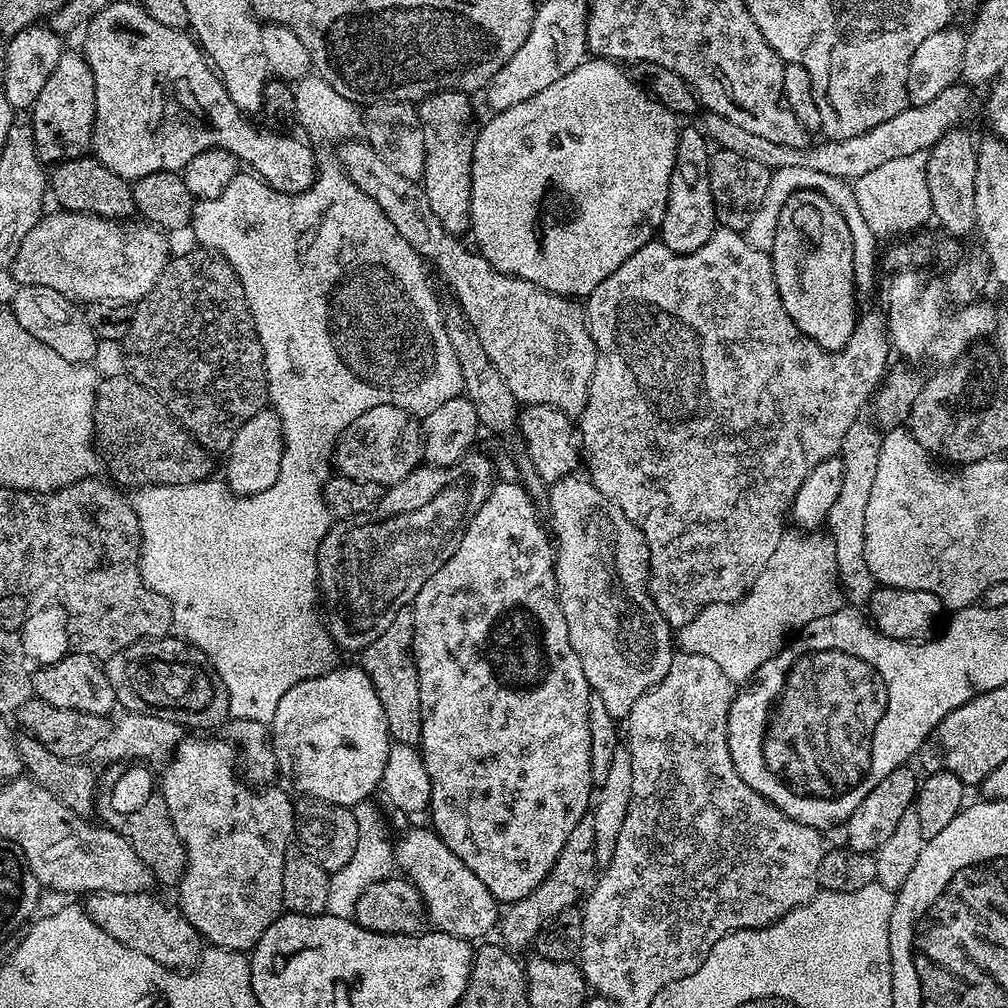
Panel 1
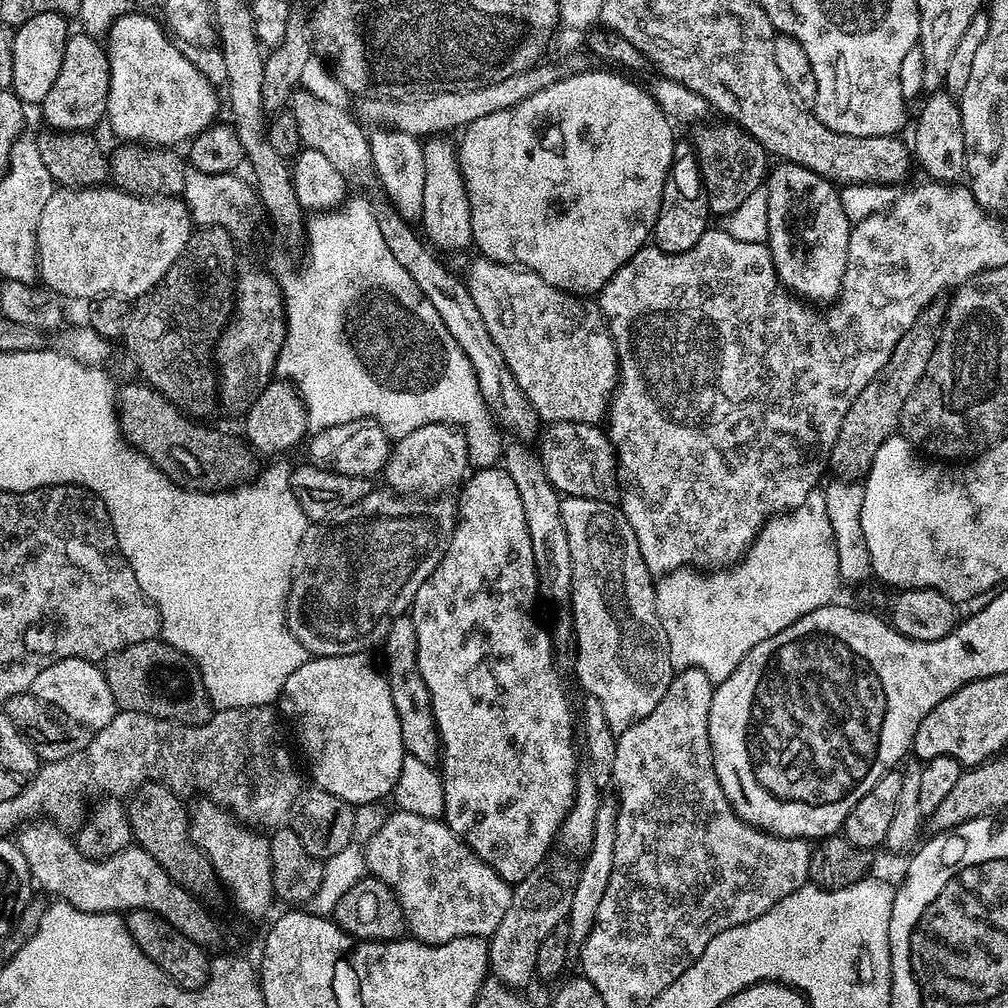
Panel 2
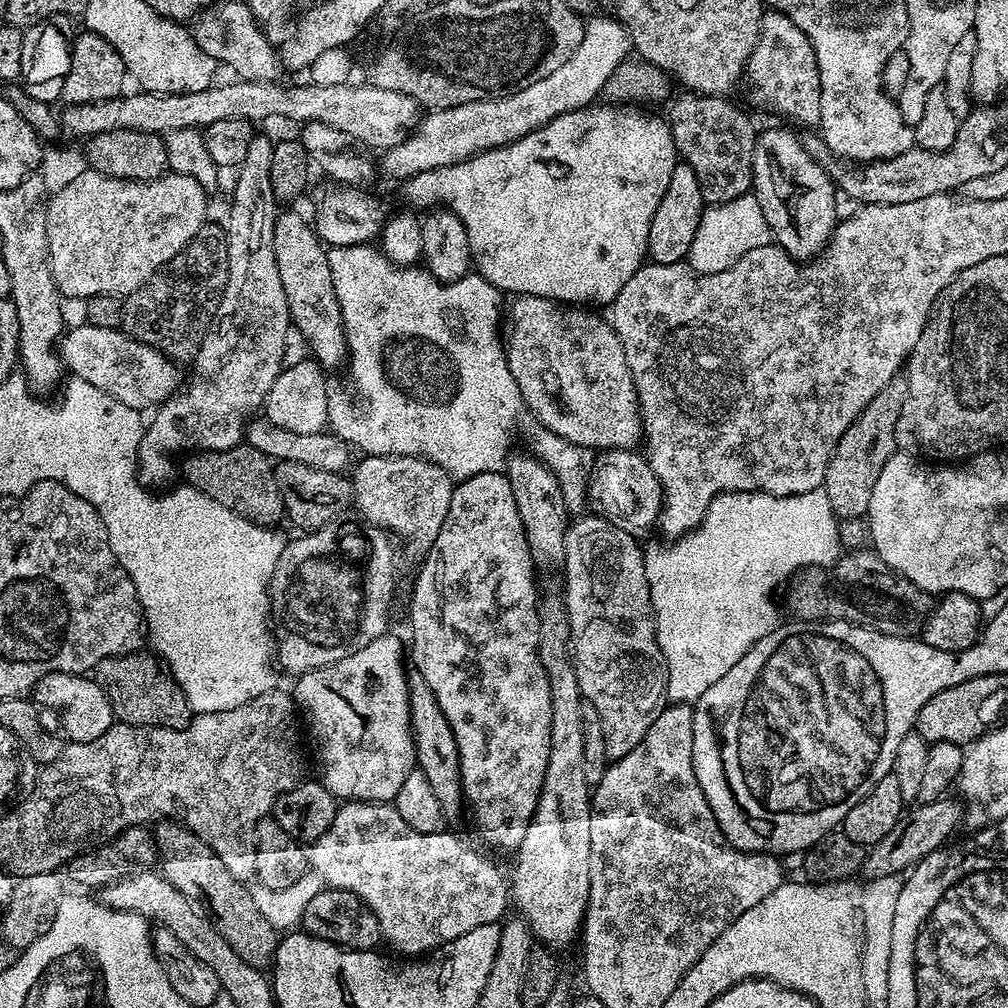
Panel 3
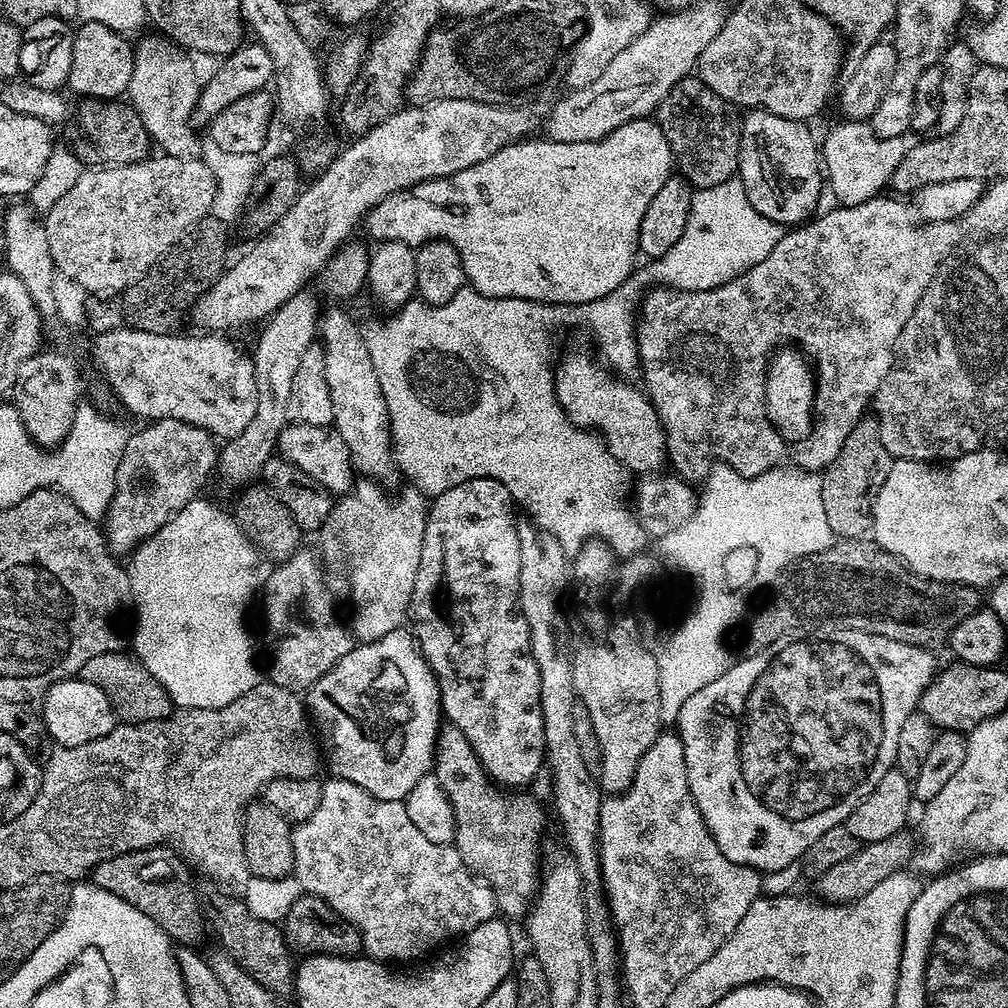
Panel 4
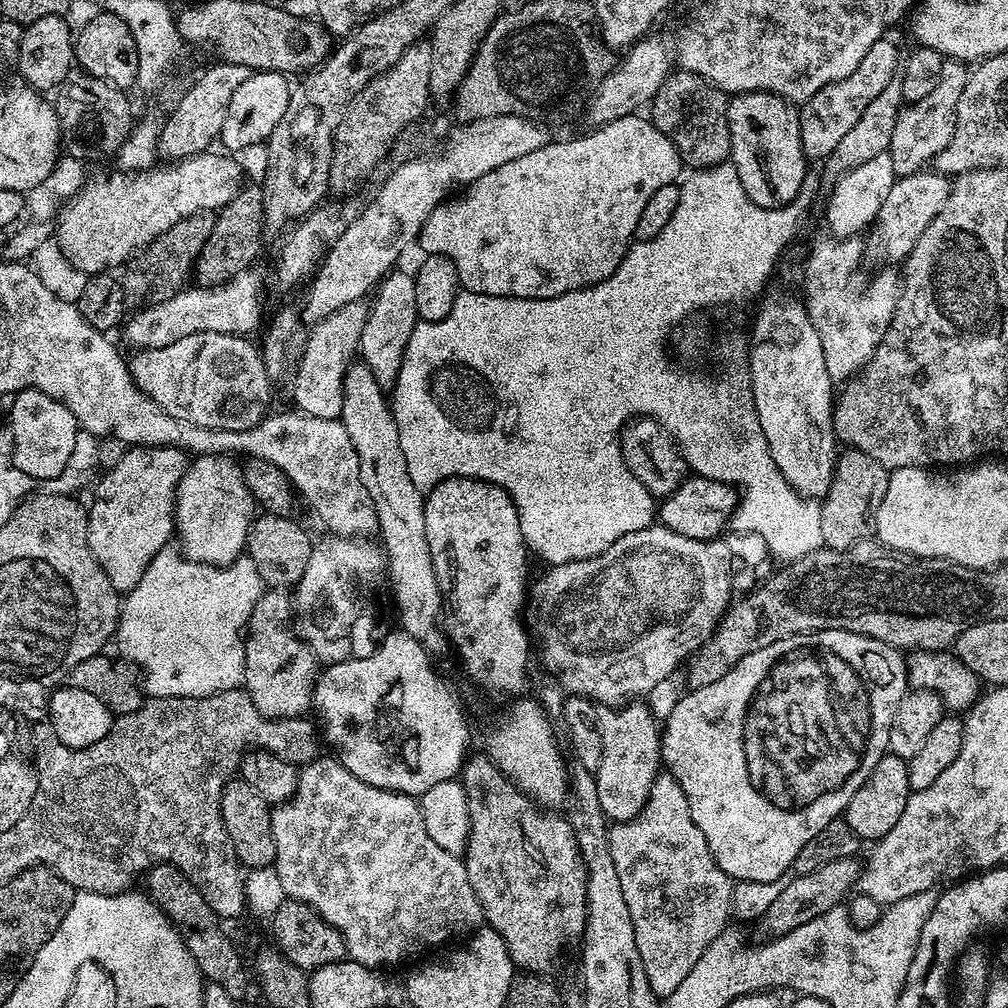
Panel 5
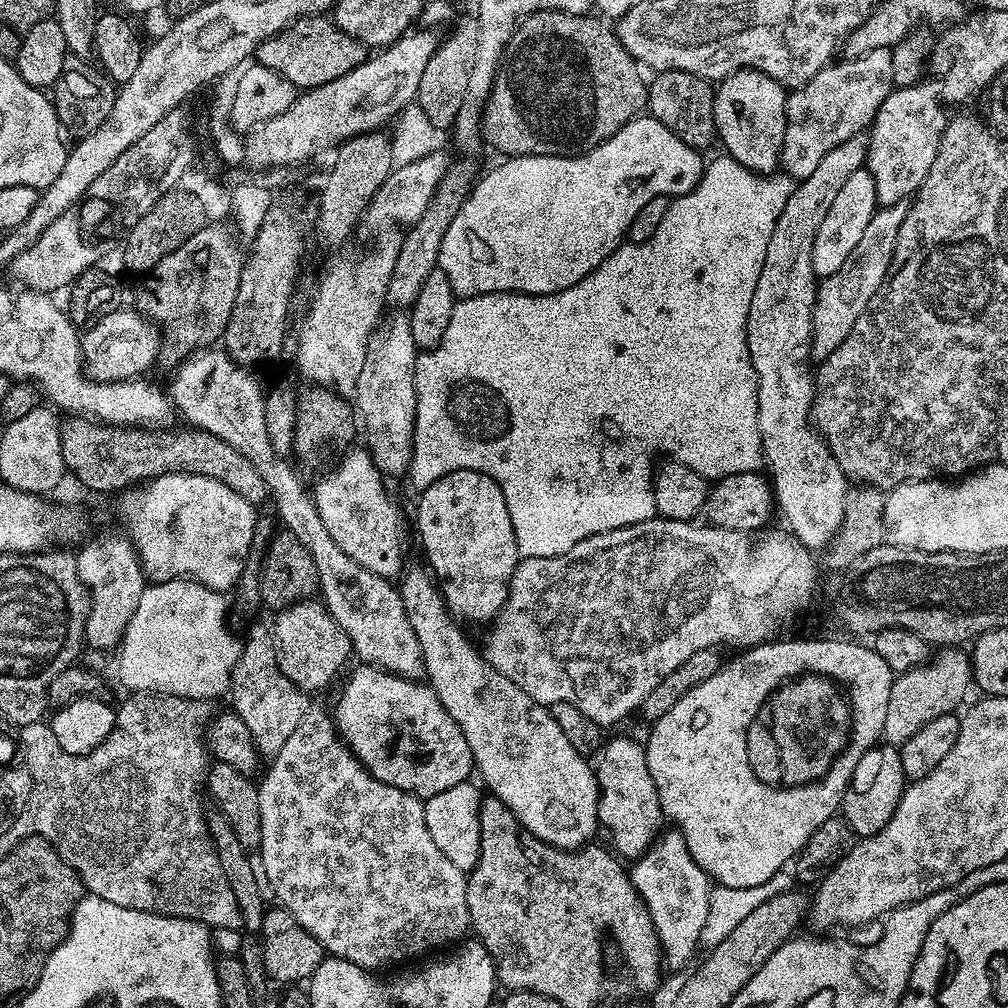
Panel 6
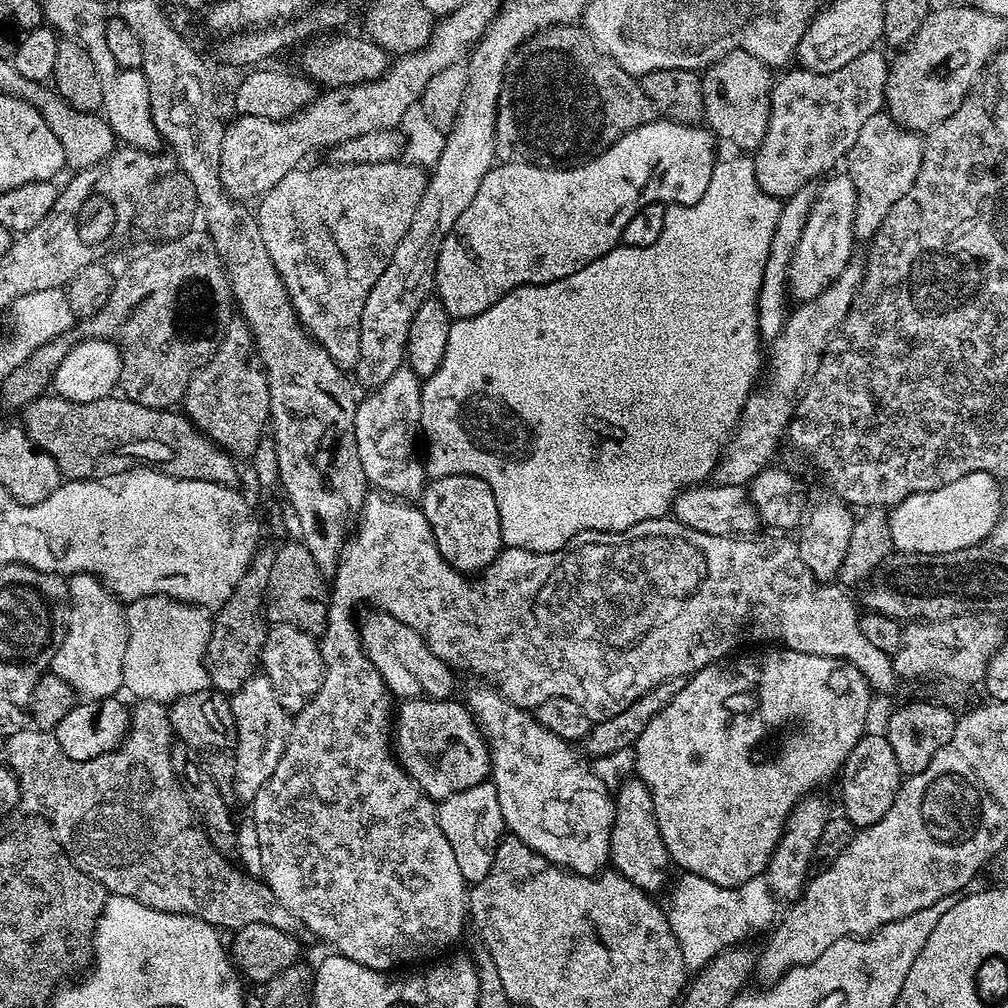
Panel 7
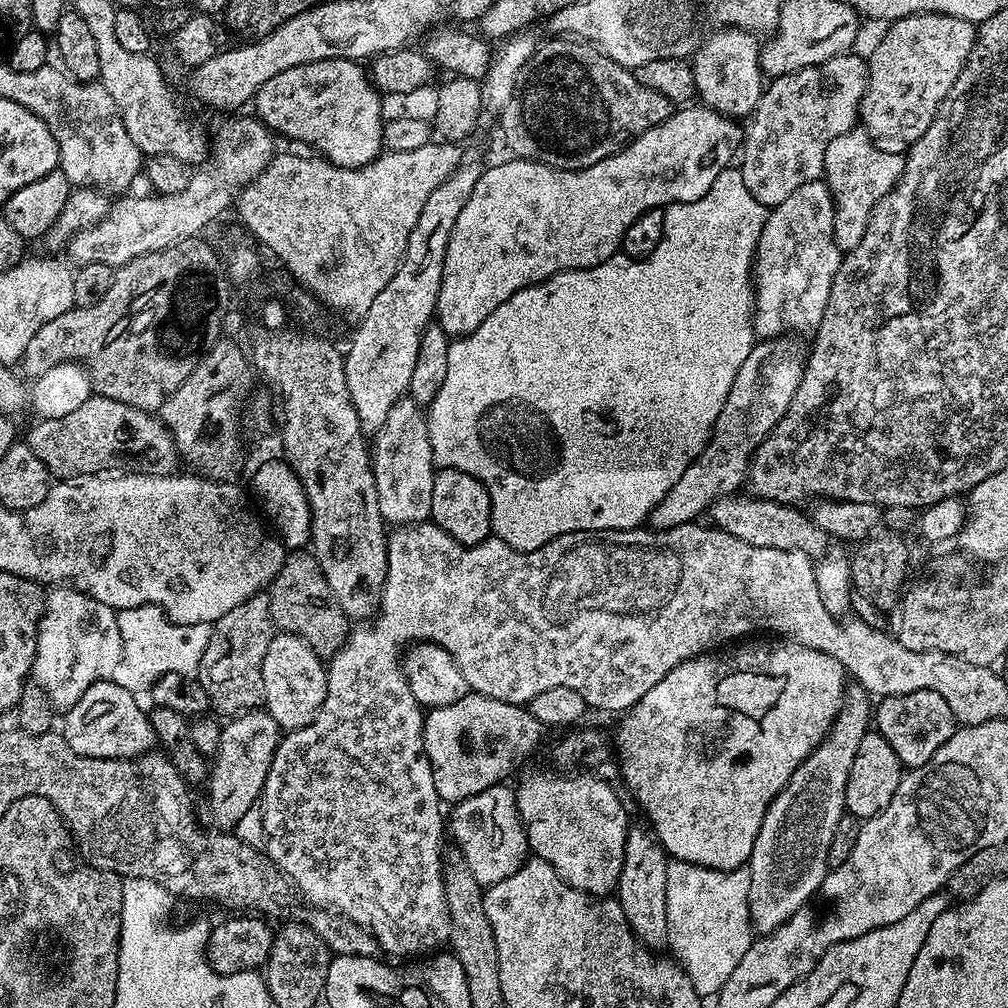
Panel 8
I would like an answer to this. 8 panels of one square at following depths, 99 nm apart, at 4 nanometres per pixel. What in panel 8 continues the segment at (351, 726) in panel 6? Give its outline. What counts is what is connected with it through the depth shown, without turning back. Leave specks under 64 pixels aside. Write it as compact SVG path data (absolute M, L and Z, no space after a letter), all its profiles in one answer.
M469 694L445 708L431 709L427 715L422 729L424 753L428 755L432 767L434 786L444 802L459 802L482 790L492 788L495 784L507 781L512 767L522 763L524 756L530 755L540 744L542 725L528 713L527 707L489 700L487 696Z

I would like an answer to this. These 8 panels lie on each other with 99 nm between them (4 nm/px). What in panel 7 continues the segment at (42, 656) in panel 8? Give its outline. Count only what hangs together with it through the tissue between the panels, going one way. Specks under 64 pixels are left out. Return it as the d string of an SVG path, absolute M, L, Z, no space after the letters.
M85 572L67 577L68 619L66 631L52 659L51 675L62 678L85 701L106 700L124 688L124 659L128 641L126 608L99 578Z

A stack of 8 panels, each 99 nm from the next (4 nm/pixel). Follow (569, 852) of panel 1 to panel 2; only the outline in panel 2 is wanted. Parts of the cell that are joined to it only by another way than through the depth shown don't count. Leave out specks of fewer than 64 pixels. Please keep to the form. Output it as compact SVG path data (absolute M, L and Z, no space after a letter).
M545 859L521 884L515 885L510 910L506 910L488 940L491 975L509 988L520 990L523 984L533 983L538 946L544 941L546 930L559 929L571 908L571 896L579 880L577 861L552 859Z

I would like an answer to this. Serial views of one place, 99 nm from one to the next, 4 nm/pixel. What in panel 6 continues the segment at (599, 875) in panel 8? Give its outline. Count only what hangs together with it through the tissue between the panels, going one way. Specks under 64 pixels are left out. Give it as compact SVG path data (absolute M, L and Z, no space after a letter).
M423 567L405 571L399 581L400 597L410 618L410 627L422 646L424 674L427 683L436 691L446 714L458 722L466 742L470 742L470 754L474 761L475 771L484 779L483 787L499 800L518 818L518 822L534 838L546 842L555 848L575 850L583 848L593 839L598 831L597 812L599 810L599 782L593 765L570 742L566 734L554 722L551 711L545 705L534 702L526 690L522 690L506 674L494 670L479 647L476 648L464 637L451 612L448 611L444 597L433 577Z

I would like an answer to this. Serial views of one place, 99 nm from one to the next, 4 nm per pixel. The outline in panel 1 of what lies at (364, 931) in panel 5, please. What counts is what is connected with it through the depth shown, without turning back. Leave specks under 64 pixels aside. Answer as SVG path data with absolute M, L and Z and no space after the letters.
M409 827L405 835L394 844L394 864L420 891L424 908L428 911L428 923L435 931L445 932L469 942L479 941L488 931L497 927L502 915L498 901L478 876L442 842L440 835L431 827Z

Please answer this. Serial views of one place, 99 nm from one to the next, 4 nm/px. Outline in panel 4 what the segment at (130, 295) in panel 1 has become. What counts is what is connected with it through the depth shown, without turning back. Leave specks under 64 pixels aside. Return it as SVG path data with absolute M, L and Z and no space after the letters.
M157 154L132 164L83 169L77 179L45 213L43 226L53 267L92 294L116 294L136 284L169 251L210 214L217 190L214 174L199 157L178 158Z

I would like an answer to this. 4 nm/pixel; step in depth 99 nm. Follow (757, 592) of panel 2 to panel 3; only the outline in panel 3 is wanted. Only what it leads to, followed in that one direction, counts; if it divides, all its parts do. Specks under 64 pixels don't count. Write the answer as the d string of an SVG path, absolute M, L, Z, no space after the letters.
M818 487L812 492L803 492L797 496L771 496L768 492L722 492L710 502L698 527L669 543L672 545L666 548L656 548L652 554L650 552L650 560L645 564L646 580L648 580L651 604L657 624L657 642L667 664L666 693L669 701L687 705L696 703L700 696L710 686L714 686L714 683L718 682L718 679L722 678L727 671L733 669L757 642L779 627L777 603L775 600L766 598L766 594L776 592L793 572L798 572L802 568L809 566L828 568L835 565L842 555L840 527L838 517L830 506L830 498L824 493L823 487Z

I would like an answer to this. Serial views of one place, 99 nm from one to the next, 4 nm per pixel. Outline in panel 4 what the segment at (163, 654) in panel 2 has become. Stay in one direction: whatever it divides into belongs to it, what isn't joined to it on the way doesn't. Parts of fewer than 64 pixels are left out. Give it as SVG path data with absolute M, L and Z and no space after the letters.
M121 650L118 652L107 652L97 654L82 666L78 673L79 679L91 682L98 686L102 694L112 704L116 712L117 721L125 724L141 724L147 720L166 720L172 715L174 705L171 698L166 694L162 682L146 670L146 666L131 651Z

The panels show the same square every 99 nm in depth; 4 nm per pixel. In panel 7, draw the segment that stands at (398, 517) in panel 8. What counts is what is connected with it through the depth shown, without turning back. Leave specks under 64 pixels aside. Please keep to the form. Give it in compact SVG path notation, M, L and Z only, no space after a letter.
M405 366L395 371L380 387L369 391L356 406L354 434L358 442L358 458L362 458L368 483L397 499L417 499L423 495L428 481L420 445L422 388L421 379Z

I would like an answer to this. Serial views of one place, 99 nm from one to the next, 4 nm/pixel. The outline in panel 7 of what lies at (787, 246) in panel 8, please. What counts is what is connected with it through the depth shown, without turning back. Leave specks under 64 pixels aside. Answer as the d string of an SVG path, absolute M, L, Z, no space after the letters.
M831 175L828 178L830 180L825 179L817 189L806 225L798 246L795 247L794 258L791 259L791 268L788 271L789 293L800 302L817 297L826 286L836 281L855 251L853 222L857 210L857 190L851 175L836 175Z

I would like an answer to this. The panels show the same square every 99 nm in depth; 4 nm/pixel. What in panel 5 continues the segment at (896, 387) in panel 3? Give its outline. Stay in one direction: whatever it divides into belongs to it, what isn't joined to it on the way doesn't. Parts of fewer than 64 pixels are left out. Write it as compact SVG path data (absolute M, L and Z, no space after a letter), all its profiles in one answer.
M848 448L837 455L830 490L819 505L825 548L846 550L873 535L876 511L880 500L886 498L889 475L889 469L883 468L870 458L870 454L862 454L857 448Z

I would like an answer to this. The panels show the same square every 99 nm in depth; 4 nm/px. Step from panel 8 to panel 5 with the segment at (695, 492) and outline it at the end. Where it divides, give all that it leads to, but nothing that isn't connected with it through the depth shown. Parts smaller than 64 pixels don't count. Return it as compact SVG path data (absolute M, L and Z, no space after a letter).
M921 170L899 177L876 216L874 231L877 254L888 260L903 262L918 238L922 238L926 226L930 226L930 222L934 222L934 218L944 209L951 192L949 177L941 176L935 170Z

